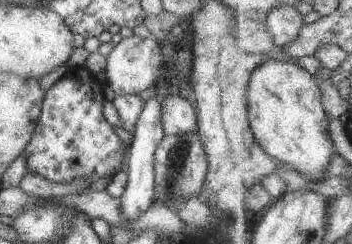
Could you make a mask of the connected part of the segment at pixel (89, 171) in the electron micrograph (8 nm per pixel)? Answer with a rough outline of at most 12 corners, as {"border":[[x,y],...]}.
{"border":[[81,67],[45,91],[26,171],[92,184],[125,165]]}

